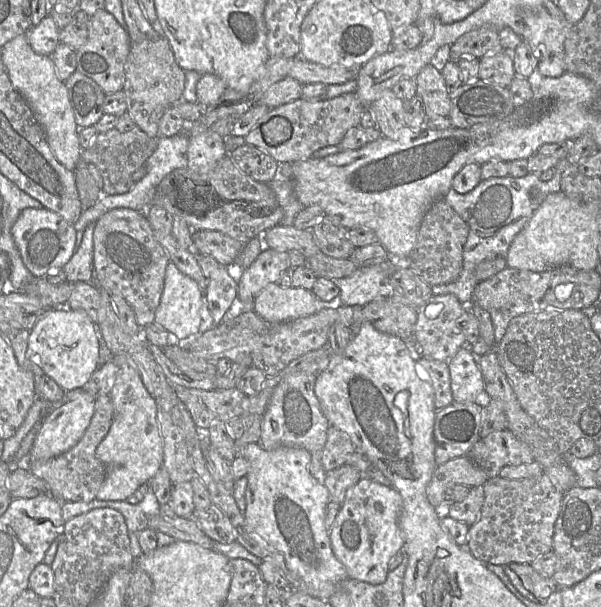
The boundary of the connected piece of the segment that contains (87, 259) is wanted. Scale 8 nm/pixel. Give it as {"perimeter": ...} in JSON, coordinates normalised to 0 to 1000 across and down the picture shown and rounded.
{"perimeter":[[[160,366],[148,369],[138,384],[135,402],[105,443],[113,465],[156,465],[155,414]]]}

